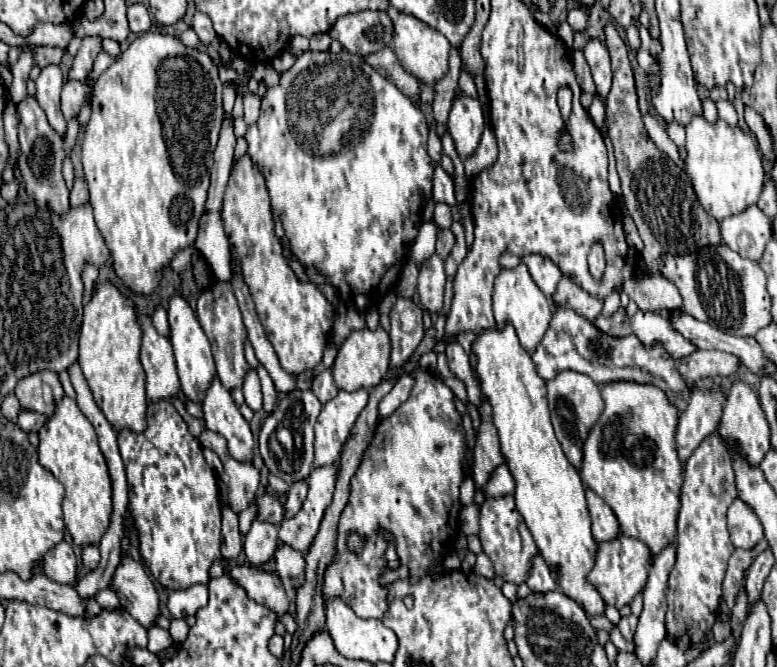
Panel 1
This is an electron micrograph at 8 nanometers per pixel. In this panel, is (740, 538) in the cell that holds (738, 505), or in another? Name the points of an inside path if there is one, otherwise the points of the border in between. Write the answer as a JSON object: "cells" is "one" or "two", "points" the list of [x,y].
{"cells":"one","points":[[747,522]]}

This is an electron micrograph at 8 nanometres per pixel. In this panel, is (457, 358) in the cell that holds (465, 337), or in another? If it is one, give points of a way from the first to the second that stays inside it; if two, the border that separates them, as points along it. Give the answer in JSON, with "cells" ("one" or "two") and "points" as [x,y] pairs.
{"cells":"two","points":[[455,338],[462,345],[462,348],[464,348],[464,350],[468,353],[468,356],[471,358],[470,364],[472,365],[472,370],[474,371]]}

